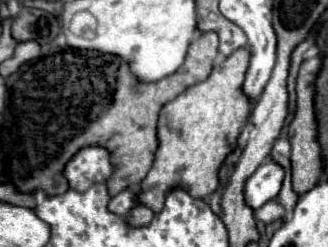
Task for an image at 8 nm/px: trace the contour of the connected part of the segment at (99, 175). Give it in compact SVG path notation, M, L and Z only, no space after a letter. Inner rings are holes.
M83 147L79 149L65 165L63 177L69 181L69 189L75 191L87 191L95 183L105 183L113 175L113 165L111 165L111 153L105 147Z

